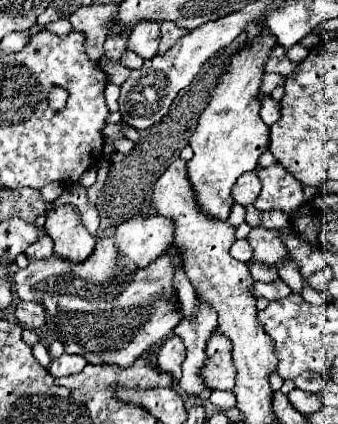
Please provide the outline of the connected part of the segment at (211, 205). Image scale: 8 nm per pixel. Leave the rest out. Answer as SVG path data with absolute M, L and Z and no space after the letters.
M262 29L262 39L254 43L250 49L242 49L232 63L228 65L226 73L218 79L218 85L212 93L208 107L198 117L198 127L190 137L190 147L194 149L194 157L186 163L188 181L194 191L194 199L198 209L218 221L226 221L230 209L234 205L232 187L236 179L256 169L260 155L268 149L270 143L270 129L260 119L260 101L256 99L258 87L264 73L264 63L272 47L276 45L274 37Z

